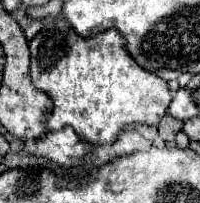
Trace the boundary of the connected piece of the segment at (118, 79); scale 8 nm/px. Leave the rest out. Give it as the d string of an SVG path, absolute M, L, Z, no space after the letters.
M45 17L29 49L33 85L53 99L53 113L47 117L49 131L59 131L69 125L83 141L107 145L117 139L125 125L157 125L167 113L171 101L167 83L137 65L127 51L125 37L117 29L107 29L93 37L79 37L63 17Z

